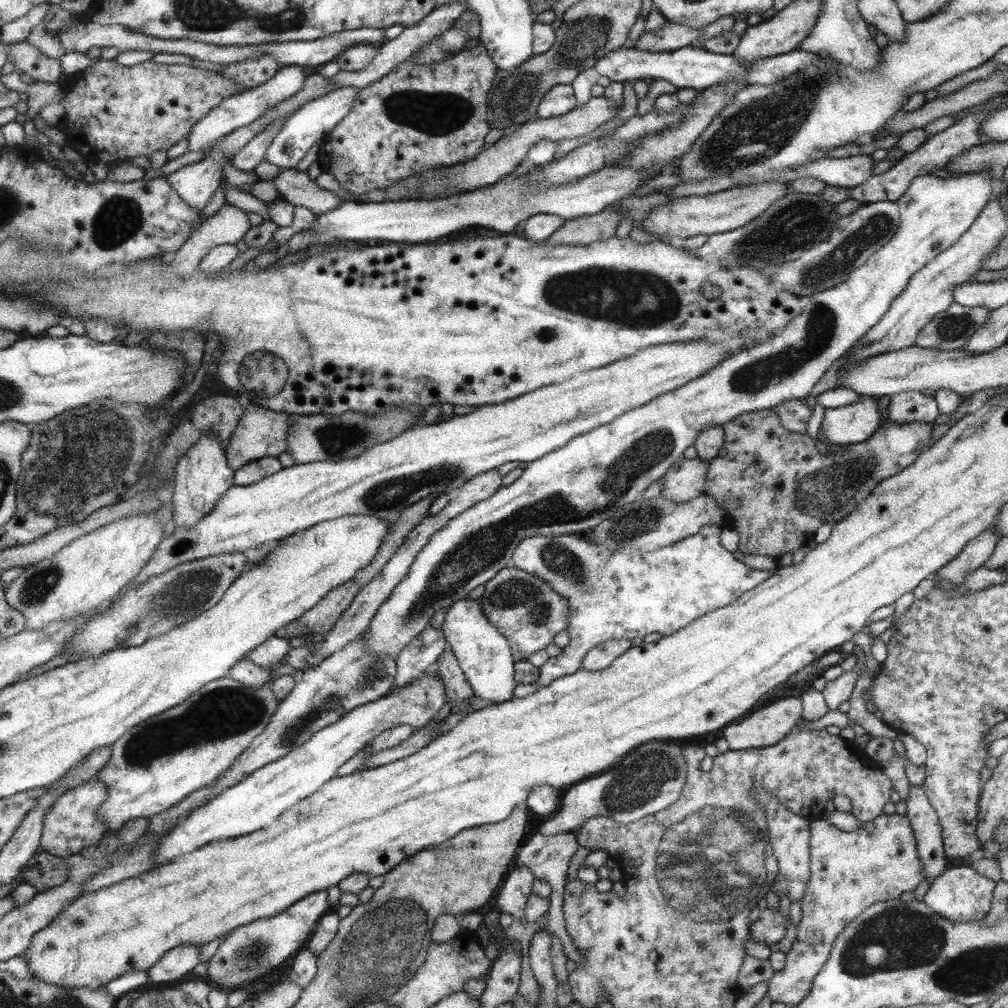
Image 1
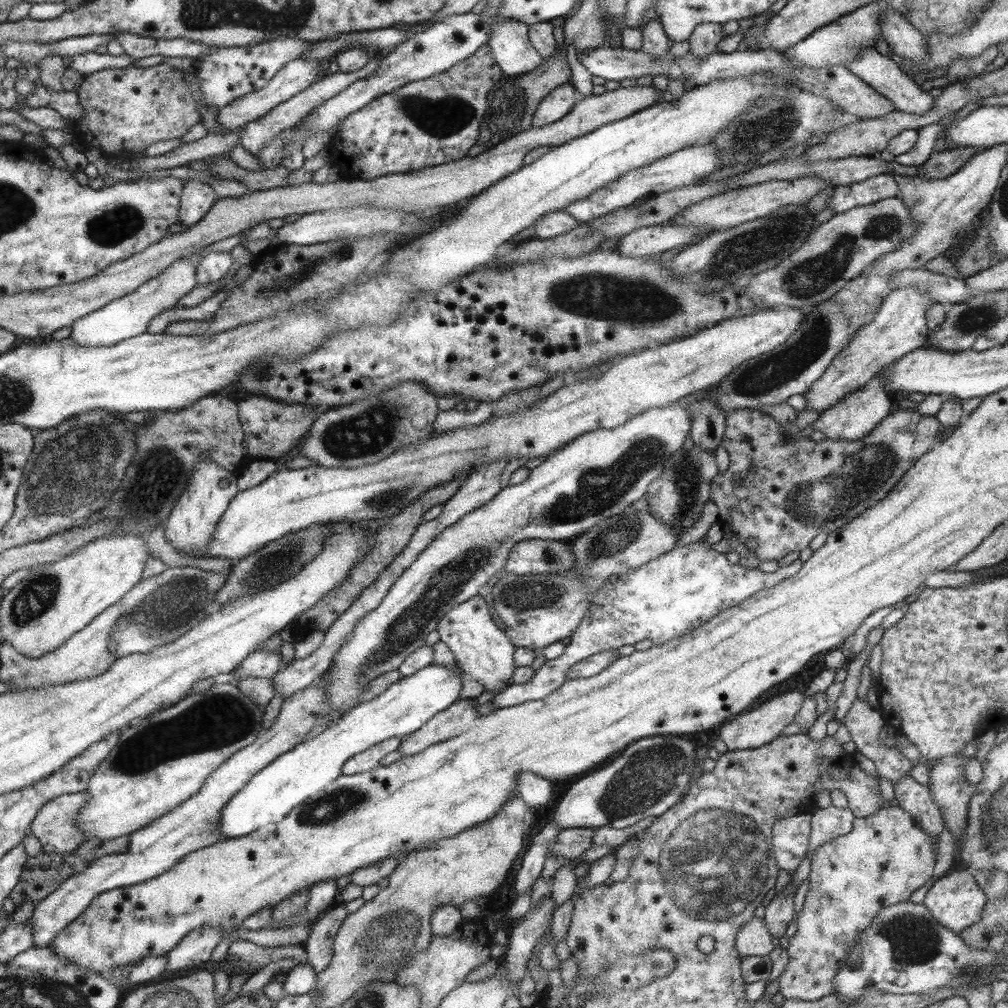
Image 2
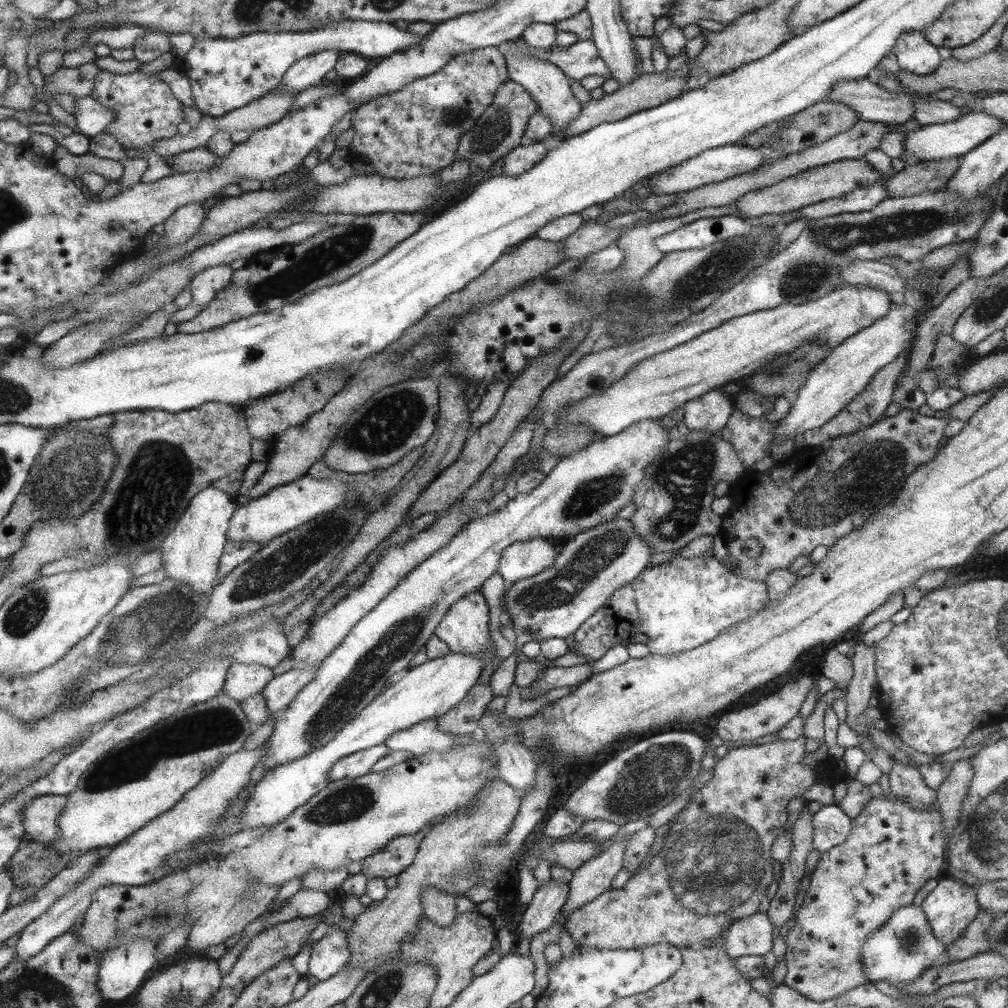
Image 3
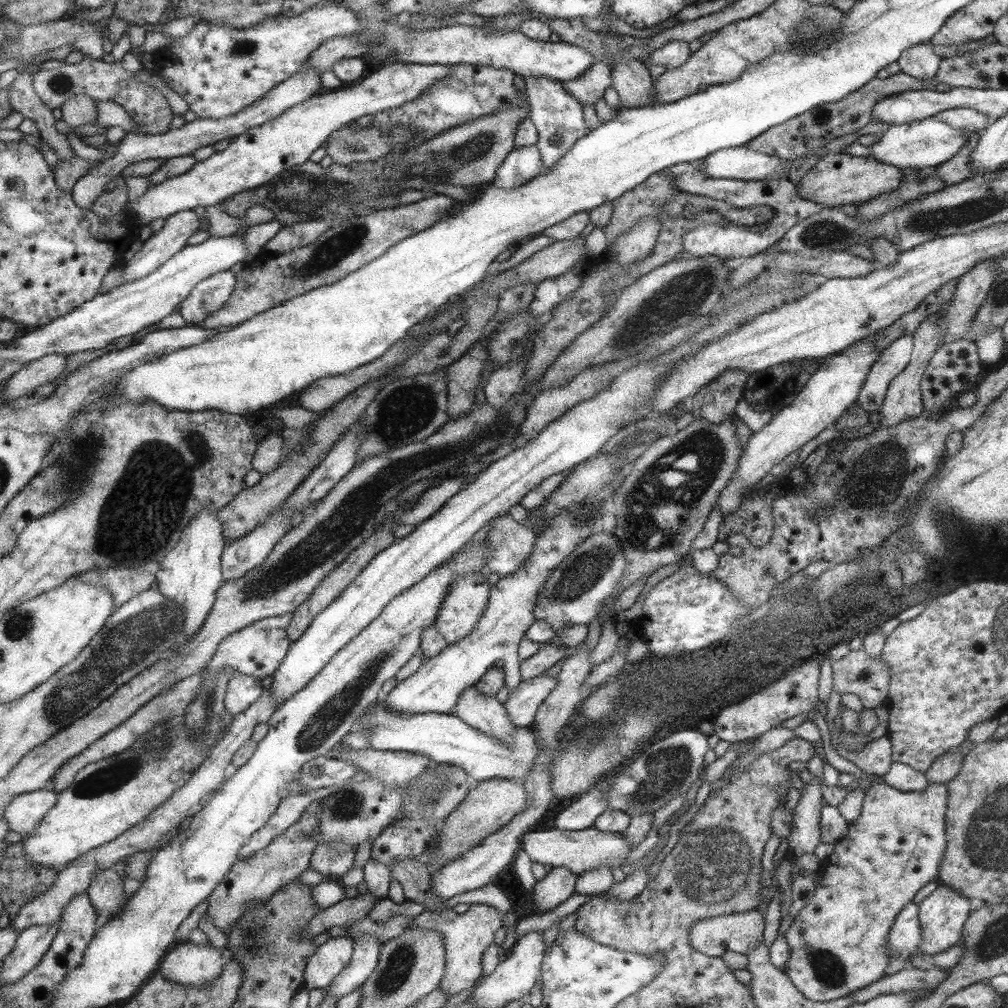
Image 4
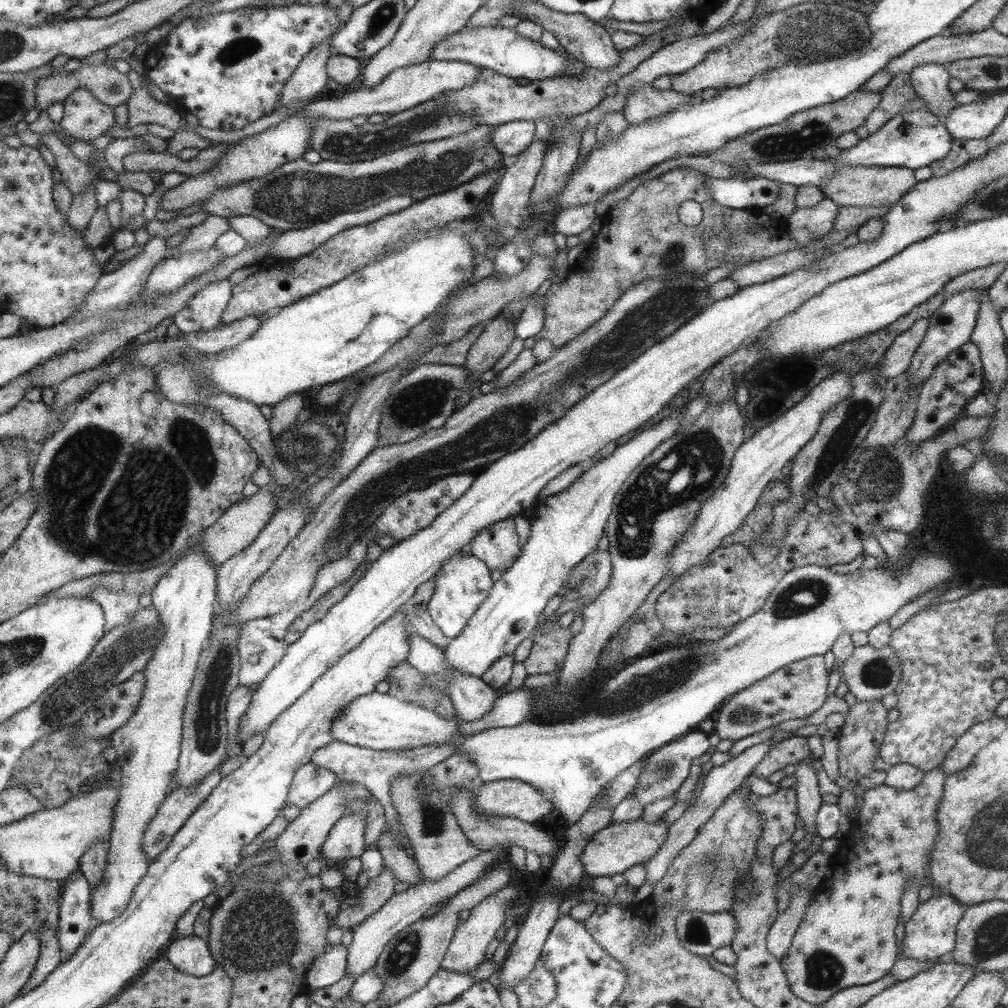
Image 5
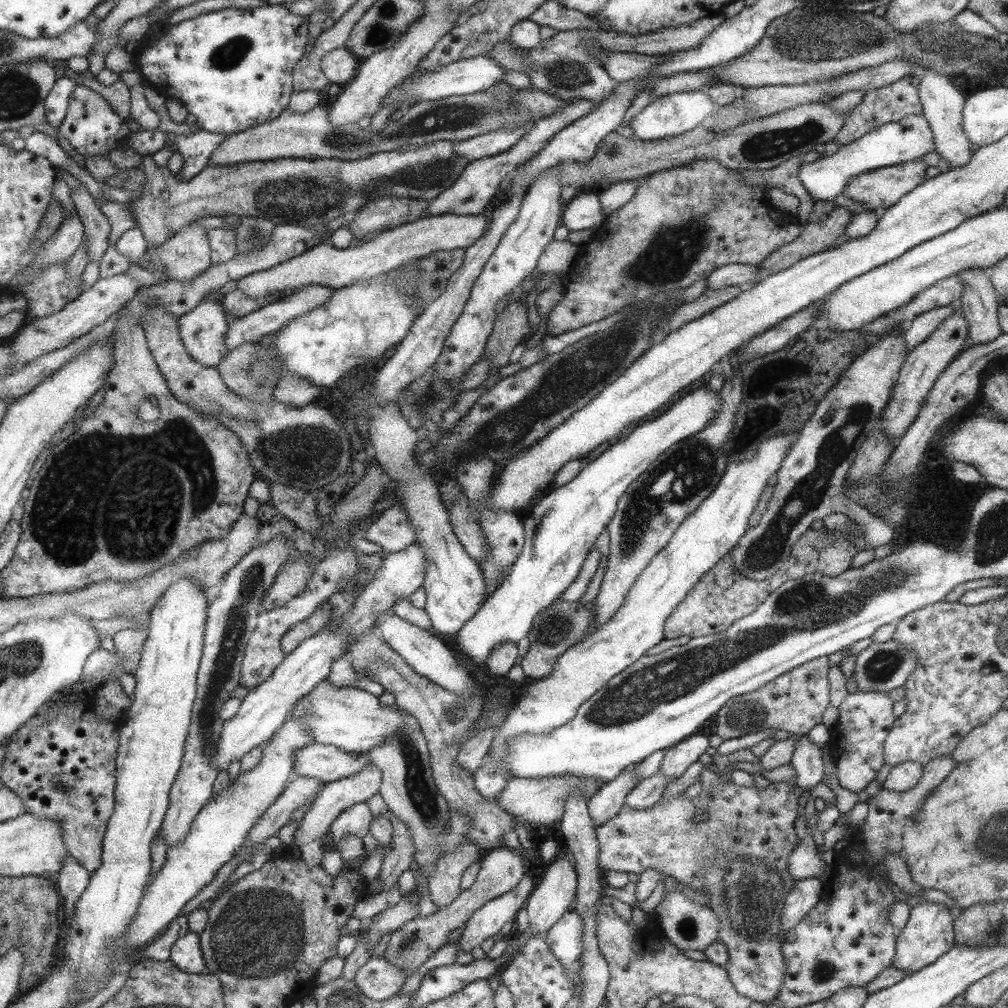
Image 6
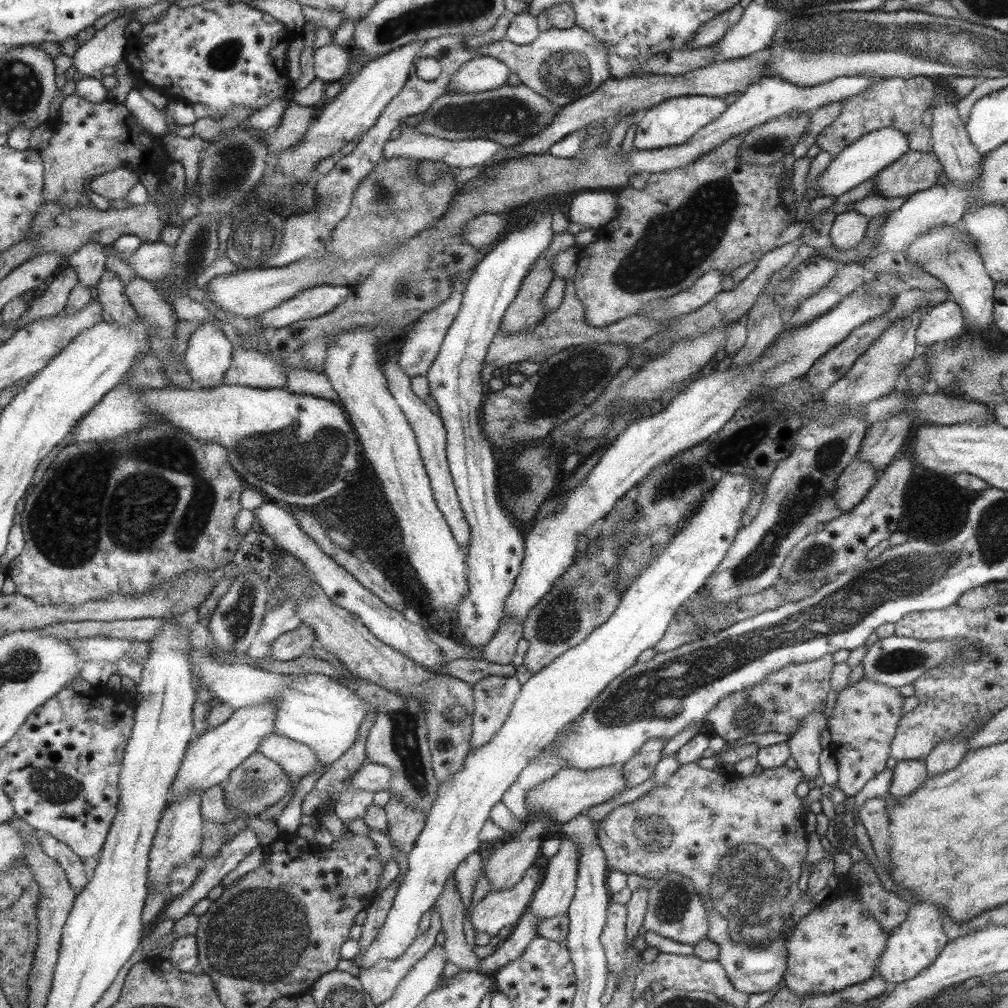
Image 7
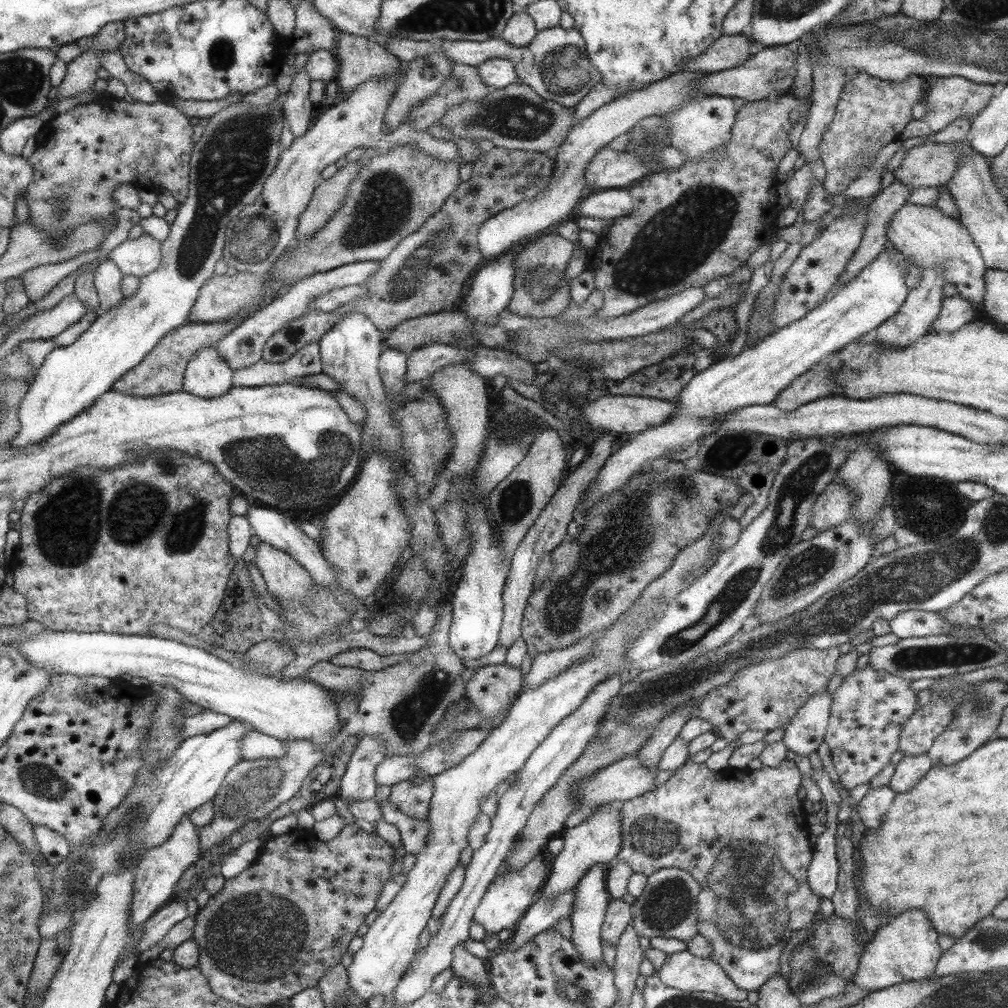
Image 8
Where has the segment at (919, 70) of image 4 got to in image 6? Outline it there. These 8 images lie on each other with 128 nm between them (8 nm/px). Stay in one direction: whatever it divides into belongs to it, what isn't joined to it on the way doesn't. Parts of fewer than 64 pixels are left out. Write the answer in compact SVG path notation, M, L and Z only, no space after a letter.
M929 69L918 71L916 74L920 81L918 90L920 104L922 105L921 115L928 122L929 128L932 129L933 140L935 141L933 150L949 162L948 168L954 169L969 163L973 152L970 149L971 141L968 134L964 132L962 127L962 112L965 102L963 94L961 94L959 88L951 84L947 75L941 75L941 73Z

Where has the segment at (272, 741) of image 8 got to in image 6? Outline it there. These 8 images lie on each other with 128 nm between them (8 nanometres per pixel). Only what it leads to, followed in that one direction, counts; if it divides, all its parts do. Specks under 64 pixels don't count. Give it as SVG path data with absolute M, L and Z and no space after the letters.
M312 743L293 752L292 771L297 775L329 783L353 776L367 764L370 764L367 753L353 756L337 746Z

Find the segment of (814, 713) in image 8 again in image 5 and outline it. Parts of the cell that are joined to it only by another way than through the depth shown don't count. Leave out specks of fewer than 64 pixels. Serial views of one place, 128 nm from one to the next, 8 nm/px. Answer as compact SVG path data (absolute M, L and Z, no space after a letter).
M810 753L807 758L799 760L794 766L794 776L796 783L794 790L797 791L797 804L800 810L797 811L797 816L803 824L805 834L813 834L816 836L815 830L815 814L819 810L819 806L823 803L821 794L819 794L817 776L813 770L813 759L815 757Z

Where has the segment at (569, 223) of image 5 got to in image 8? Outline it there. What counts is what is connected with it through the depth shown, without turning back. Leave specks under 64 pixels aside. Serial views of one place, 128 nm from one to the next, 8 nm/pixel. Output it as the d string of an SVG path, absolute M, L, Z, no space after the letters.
M605 189L595 191L591 194L585 194L581 201L576 205L574 212L579 217L611 218L613 220L614 218L628 215L631 212L631 207L633 207L633 202L627 191Z

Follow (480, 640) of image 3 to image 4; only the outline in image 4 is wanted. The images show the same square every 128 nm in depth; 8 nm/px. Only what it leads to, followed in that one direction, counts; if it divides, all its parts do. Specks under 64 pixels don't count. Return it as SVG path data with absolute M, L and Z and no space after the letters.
M479 572L453 580L436 614L434 626L447 644L469 635L488 605L491 589Z

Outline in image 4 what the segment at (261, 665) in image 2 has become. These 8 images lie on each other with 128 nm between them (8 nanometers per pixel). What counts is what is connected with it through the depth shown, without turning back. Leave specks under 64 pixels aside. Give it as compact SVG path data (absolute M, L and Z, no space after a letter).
M233 671L229 679L227 694L224 698L224 710L235 716L253 704L265 689L261 687L260 678L247 676L239 671Z

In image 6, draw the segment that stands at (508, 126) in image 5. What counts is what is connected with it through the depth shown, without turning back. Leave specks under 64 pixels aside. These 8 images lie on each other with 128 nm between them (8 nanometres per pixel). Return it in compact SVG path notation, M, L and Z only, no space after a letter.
M527 126L515 127L511 130L499 129L453 142L453 153L465 157L468 161L501 154L509 150L519 138L523 138L527 129Z

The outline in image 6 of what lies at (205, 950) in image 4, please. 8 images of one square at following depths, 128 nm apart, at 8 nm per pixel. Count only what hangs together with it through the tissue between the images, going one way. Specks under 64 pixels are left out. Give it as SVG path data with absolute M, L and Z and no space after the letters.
M189 932L181 936L172 945L169 960L177 969L181 969L185 973L204 972L205 967L198 942L198 935Z

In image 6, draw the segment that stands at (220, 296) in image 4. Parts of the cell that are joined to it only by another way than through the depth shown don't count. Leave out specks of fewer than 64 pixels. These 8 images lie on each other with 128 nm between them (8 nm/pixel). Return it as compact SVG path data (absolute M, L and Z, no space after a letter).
M215 299L201 300L194 309L177 318L185 350L193 361L205 367L216 367L229 353L225 348L228 322L220 303Z

